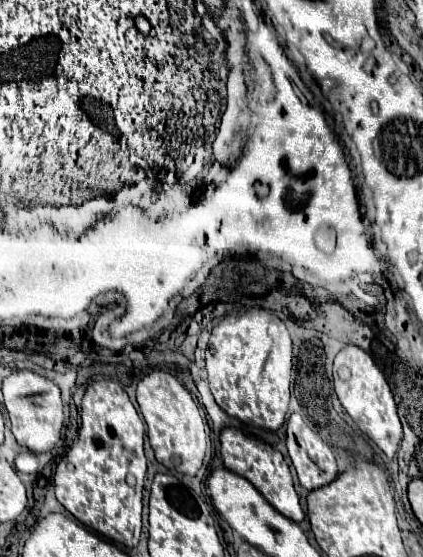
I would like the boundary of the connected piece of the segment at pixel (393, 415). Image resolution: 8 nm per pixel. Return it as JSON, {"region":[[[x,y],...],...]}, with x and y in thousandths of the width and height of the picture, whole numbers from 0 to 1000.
{"region":[[[818,621],[799,632],[790,643],[790,704],[799,707],[813,736],[832,747],[832,754],[846,761],[846,768],[889,794],[889,801],[927,826],[941,811],[946,790],[950,790],[950,761],[936,740],[931,707],[898,668],[898,661],[884,654],[875,636],[865,636],[846,621]]]}

